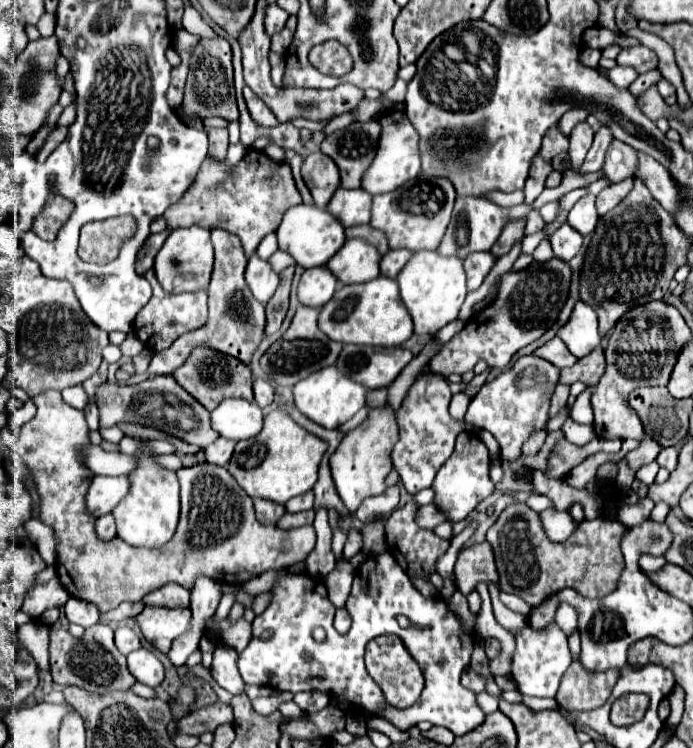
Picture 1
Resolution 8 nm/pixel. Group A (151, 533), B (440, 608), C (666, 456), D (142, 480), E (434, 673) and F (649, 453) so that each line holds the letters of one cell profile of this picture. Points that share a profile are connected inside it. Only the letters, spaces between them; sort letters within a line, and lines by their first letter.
A D
B E
C
F

